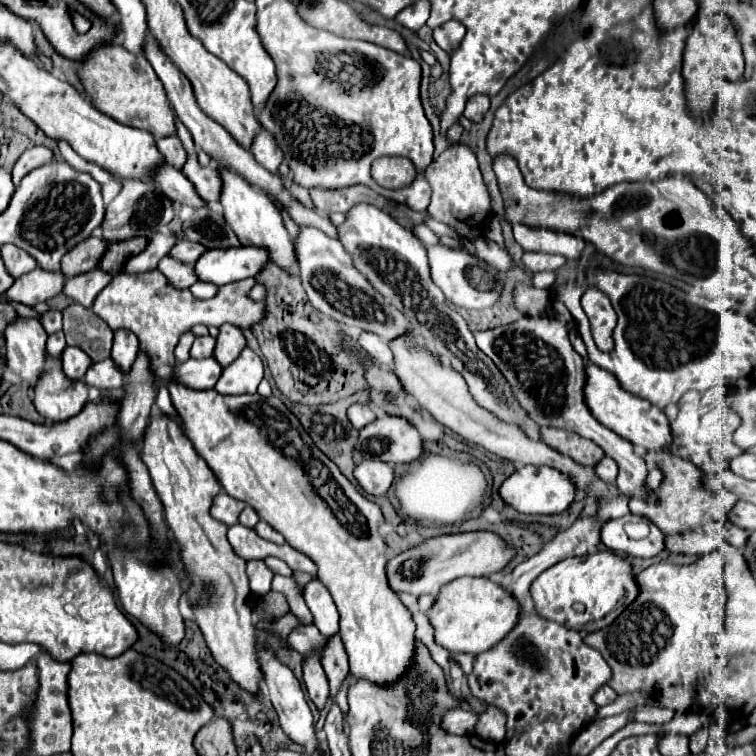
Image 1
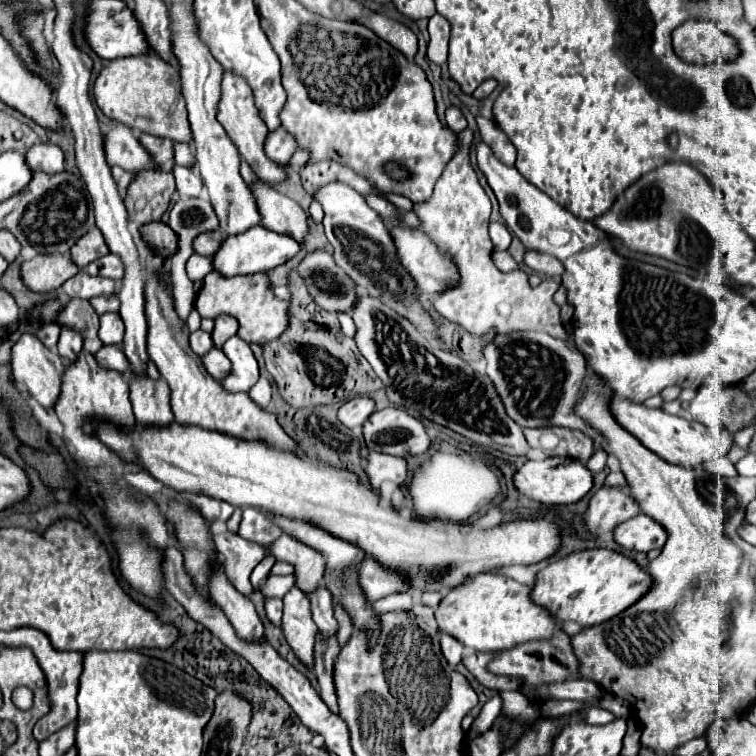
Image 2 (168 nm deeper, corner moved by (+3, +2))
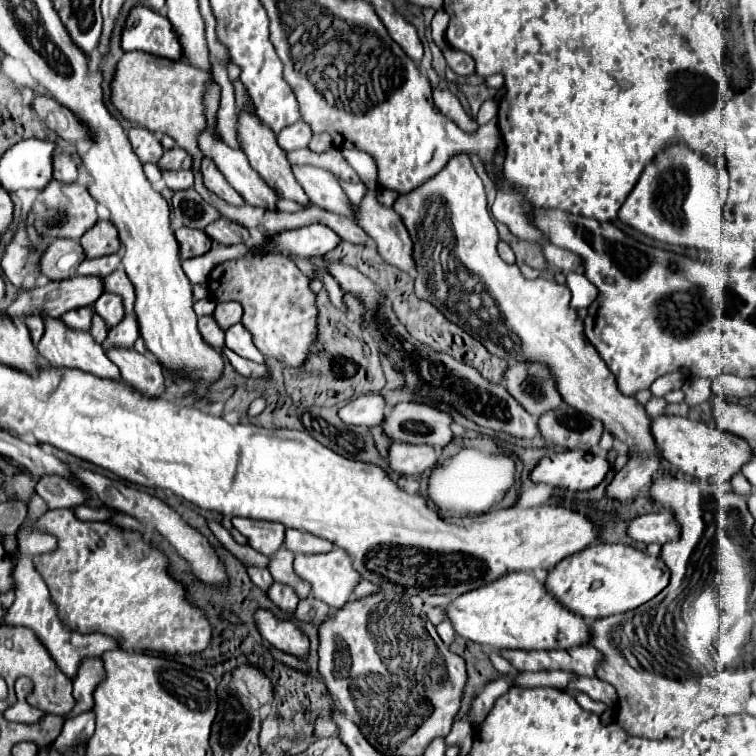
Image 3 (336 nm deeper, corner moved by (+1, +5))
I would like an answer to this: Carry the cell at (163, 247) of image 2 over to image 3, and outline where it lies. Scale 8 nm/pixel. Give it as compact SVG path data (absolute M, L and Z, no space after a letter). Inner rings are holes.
M179 228L175 230L175 238L179 242L181 258L193 258L199 254L205 254L211 248L211 240L201 230Z

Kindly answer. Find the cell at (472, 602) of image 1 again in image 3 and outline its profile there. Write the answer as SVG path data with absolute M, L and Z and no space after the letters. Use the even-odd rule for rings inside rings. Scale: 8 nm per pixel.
M509 572L507 576L491 584L485 584L477 590L469 590L457 596L449 604L449 608L445 608L445 614L461 638L493 646L496 650L565 650L585 644L589 640L589 626L585 624L585 620L579 614L567 612L551 594L547 594L541 582L537 582L531 574L525 572Z

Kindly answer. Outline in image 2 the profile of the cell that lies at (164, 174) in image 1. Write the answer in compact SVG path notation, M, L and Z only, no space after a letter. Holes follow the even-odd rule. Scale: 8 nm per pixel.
M115 125L107 129L103 137L103 149L107 155L107 163L119 165L125 171L143 171L151 167L151 155L141 147L139 139L125 127L125 125Z

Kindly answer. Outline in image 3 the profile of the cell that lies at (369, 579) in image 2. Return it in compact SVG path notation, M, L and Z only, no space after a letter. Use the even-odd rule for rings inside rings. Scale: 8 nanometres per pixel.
M335 548L335 550L327 552L327 554L295 556L293 570L295 570L295 574L299 578L305 578L313 586L313 596L317 600L329 604L333 610L341 610L345 604L349 604L353 600L355 586L361 582L359 572L353 568L351 556L345 550L341 550L341 548Z

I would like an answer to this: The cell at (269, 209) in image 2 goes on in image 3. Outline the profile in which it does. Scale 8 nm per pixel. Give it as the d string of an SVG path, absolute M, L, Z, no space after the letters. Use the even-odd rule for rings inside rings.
M205 130L199 138L199 148L203 148L205 156L211 156L217 168L223 172L223 176L229 180L235 190L245 198L247 204L259 206L265 210L277 210L279 196L267 182L249 166L243 150L233 150L225 142L219 142L211 136L209 130Z

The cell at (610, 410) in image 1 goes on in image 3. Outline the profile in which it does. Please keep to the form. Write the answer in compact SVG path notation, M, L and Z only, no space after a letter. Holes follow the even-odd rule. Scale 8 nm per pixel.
M661 414L651 418L651 434L661 450L661 456L671 466L679 468L683 474L689 474L701 480L713 478L715 482L729 482L731 476L741 470L743 462L751 458L751 446L743 438L731 432L717 430L717 426L683 418L683 416ZM685 428L711 428L711 430L685 430Z

